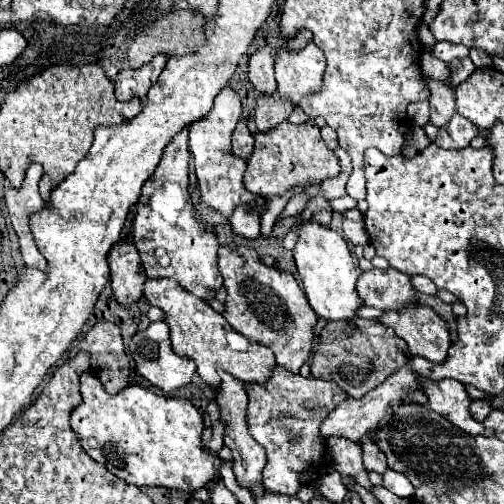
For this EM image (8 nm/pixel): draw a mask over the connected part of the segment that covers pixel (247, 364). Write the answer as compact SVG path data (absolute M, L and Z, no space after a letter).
M147 278L145 288L143 288L143 298L151 304L157 306L165 312L167 316L167 326L169 326L169 336L173 350L179 354L185 354L197 362L197 372L199 376L213 388L219 386L219 376L217 368L223 368L225 372L233 374L237 380L245 382L267 382L271 376L271 368L275 366L273 352L253 340L247 340L245 336L239 336L233 332L229 322L215 312L209 304L205 304L201 298L193 296L191 292L185 292L175 280L169 278Z

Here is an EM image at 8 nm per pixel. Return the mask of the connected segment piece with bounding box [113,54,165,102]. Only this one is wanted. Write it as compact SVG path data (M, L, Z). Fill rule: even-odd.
M157 54L149 64L145 64L143 68L135 68L135 70L121 70L115 78L115 96L121 102L131 100L133 96L139 96L141 100L145 100L149 88L157 82L161 70L165 68L165 54Z

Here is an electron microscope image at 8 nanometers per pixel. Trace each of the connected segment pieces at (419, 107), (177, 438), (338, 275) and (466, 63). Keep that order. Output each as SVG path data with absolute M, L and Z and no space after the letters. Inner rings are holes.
M413 102L407 108L407 116L417 124L425 126L429 122L429 104L427 102Z
M91 370L81 374L81 396L83 396L83 402L71 412L71 428L73 432L77 432L81 440L81 448L97 464L105 464L109 472L113 472L127 484L135 484L139 488L165 486L165 488L191 492L197 488L205 488L207 482L219 476L219 466L223 464L223 460L203 450L201 446L203 416L189 400L159 396L139 384L129 384L123 388L123 392L109 396L101 380L97 380L97 376L93 376Z
M299 220L295 226L299 230L299 240L293 248L293 258L295 258L295 266L305 286L305 294L307 294L311 308L317 312L317 316L325 320L355 318L355 310L363 302L355 290L359 272L353 264L345 238L337 234L335 230L319 224L317 220Z
M457 58L453 62L449 62L449 68L451 68L451 84L453 88L457 88L463 80L467 80L471 76L471 72L475 70L475 64L471 62L471 58Z

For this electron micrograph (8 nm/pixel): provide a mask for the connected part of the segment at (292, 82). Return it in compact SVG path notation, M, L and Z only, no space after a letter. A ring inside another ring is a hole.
M313 42L297 52L291 52L285 46L275 52L277 92L281 98L289 98L295 106L305 94L321 88L323 72L325 56Z

